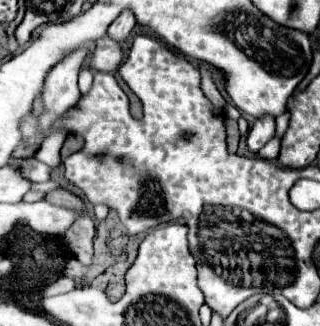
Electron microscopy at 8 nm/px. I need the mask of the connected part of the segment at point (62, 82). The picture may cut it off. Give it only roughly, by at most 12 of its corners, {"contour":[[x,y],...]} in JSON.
{"contour":[[89,46],[75,48],[43,82],[47,130],[57,116],[75,106],[81,92],[77,76]]}

